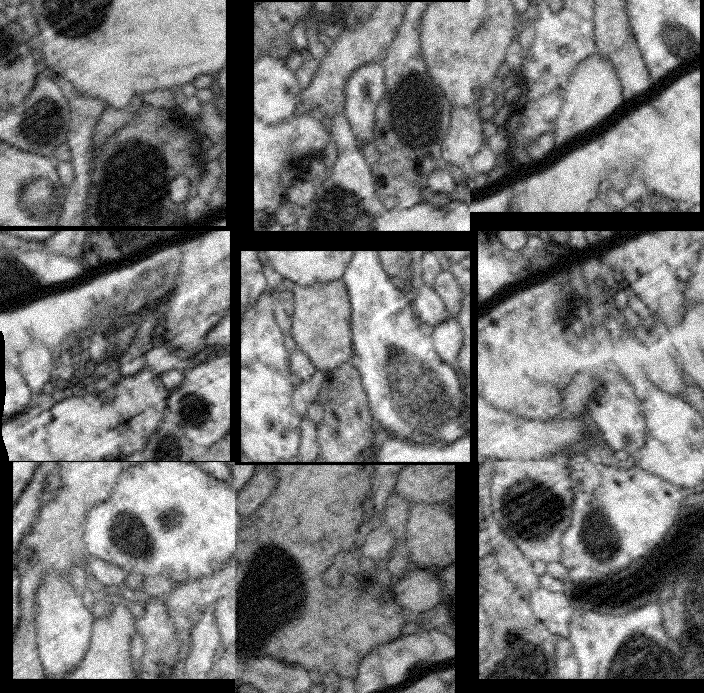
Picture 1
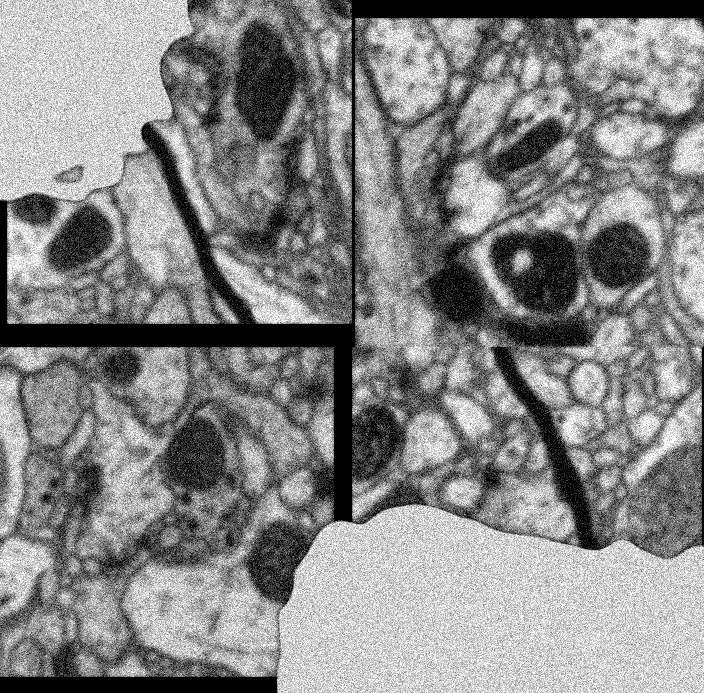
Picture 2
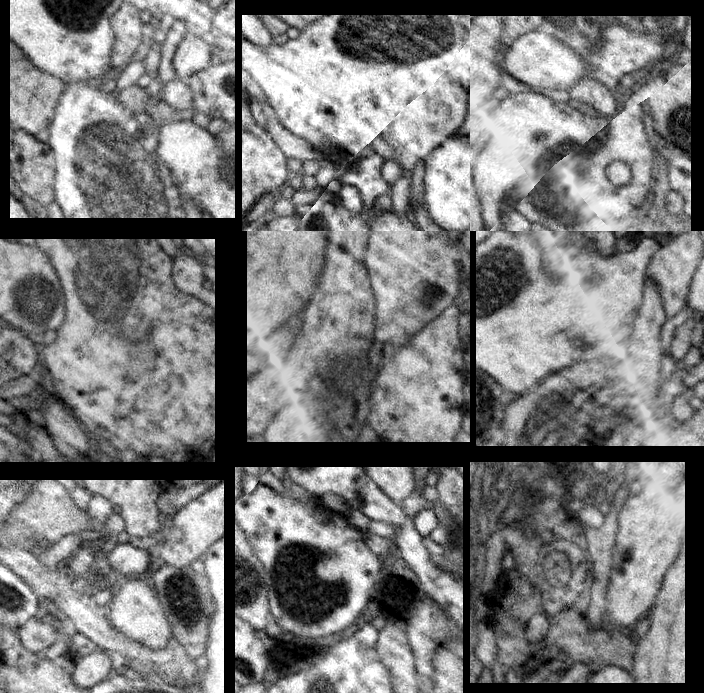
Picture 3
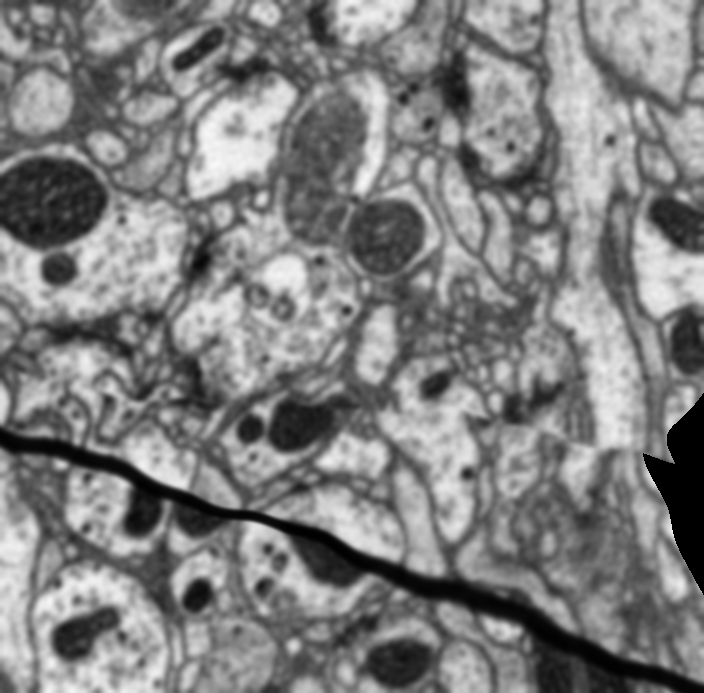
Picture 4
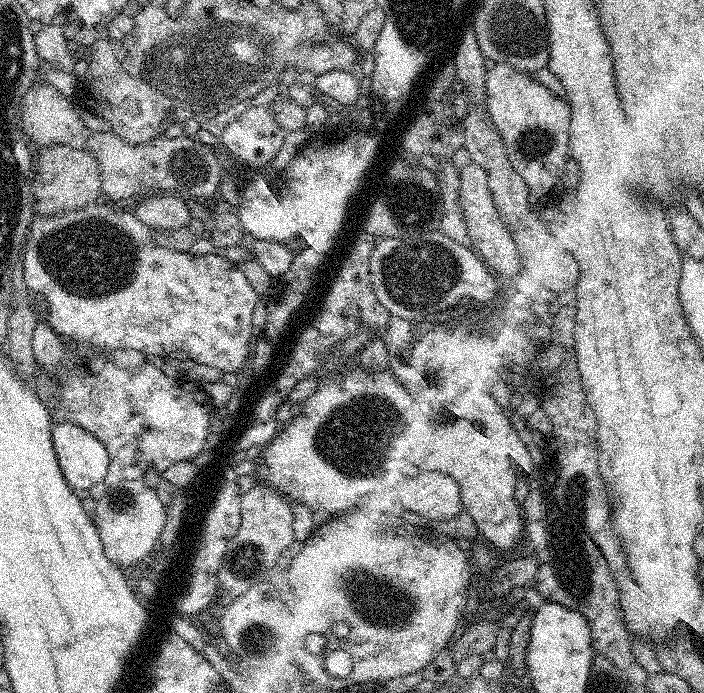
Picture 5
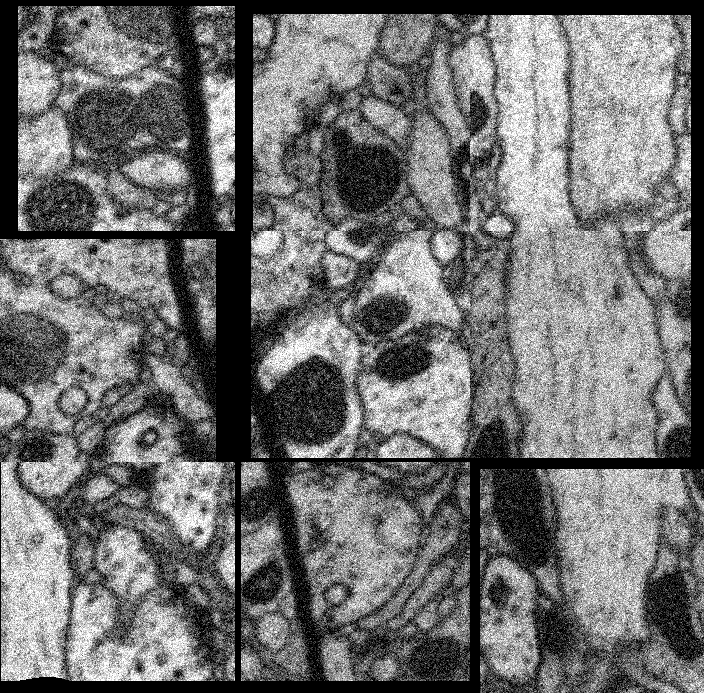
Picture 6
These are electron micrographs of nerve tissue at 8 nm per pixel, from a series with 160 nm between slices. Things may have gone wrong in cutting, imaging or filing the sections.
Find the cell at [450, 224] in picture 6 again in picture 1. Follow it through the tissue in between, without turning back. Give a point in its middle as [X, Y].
[476, 63]

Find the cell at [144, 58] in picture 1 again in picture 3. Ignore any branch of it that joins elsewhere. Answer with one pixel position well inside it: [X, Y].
[501, 314]

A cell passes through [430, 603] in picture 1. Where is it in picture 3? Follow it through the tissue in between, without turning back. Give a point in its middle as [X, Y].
[94, 669]

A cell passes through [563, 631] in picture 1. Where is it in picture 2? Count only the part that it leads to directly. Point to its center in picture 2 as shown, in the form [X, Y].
[612, 338]

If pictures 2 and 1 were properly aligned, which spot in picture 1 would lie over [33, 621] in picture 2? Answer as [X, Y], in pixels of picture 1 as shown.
[559, 13]

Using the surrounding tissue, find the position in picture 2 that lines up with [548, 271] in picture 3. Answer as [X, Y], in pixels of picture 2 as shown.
[240, 563]

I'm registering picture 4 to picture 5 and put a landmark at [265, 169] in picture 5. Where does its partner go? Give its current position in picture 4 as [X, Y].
[195, 93]

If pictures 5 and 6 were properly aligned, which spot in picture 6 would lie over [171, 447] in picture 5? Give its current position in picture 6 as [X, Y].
[97, 390]

